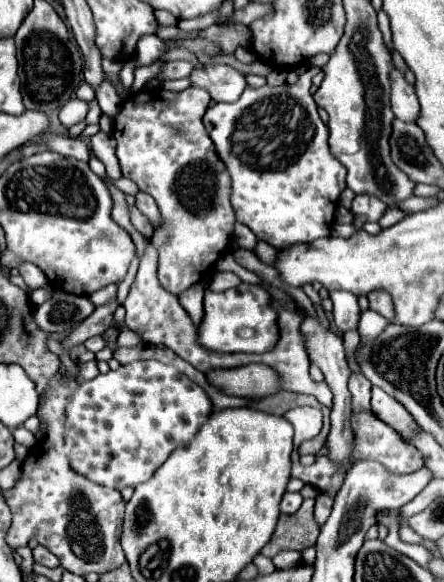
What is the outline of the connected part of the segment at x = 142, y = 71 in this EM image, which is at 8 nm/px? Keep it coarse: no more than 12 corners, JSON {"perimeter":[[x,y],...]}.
{"perimeter":[[162,60],[134,71],[132,92],[142,91],[147,81],[161,72]]}

